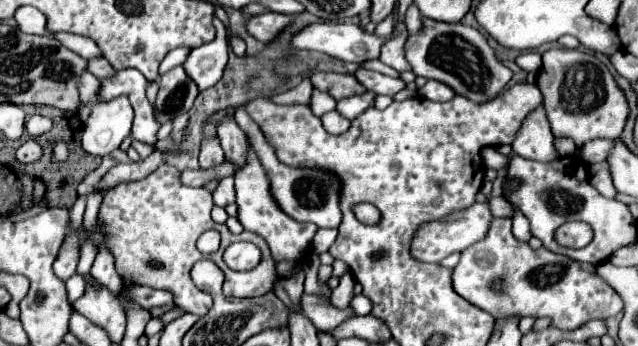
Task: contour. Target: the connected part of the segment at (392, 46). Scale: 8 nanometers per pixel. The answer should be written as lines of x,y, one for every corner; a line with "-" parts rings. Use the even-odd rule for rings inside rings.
396,21
396,23
394,23
394,29
398,29
400,35
394,37
394,39
390,39
390,41
382,47
380,61
384,61
386,65
394,67
396,71
410,71
410,67
400,67
400,65
406,63
406,61
404,61
404,43
406,43
406,37
408,37
406,25
402,25
402,23

